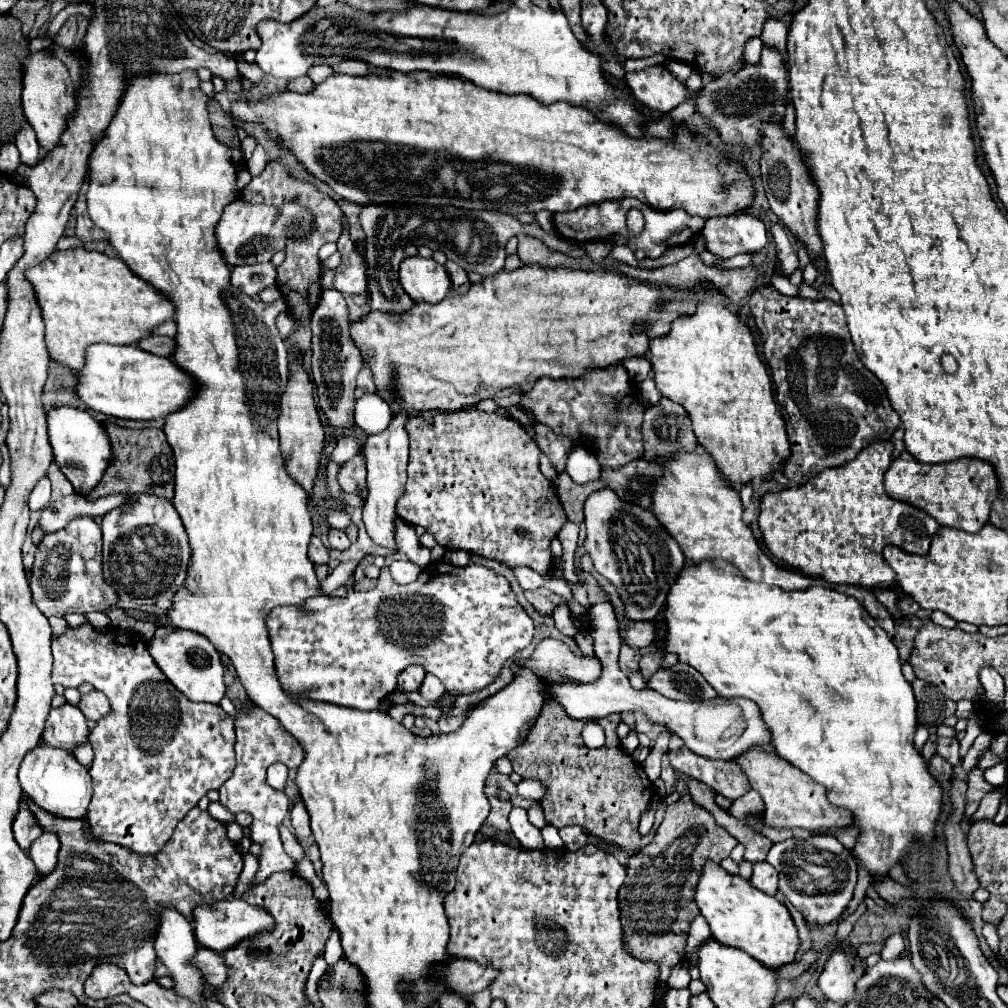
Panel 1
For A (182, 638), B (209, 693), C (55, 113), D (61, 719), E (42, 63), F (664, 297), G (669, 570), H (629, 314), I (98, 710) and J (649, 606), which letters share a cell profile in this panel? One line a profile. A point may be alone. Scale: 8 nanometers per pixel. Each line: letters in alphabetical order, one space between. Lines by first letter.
A B
C E
D
F H
G J
I

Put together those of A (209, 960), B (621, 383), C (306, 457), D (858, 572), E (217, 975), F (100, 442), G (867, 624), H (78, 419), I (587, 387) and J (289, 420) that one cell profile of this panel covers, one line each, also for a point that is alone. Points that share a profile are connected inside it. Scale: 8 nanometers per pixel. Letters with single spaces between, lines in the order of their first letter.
A E
B I
C J
D
F H
G

